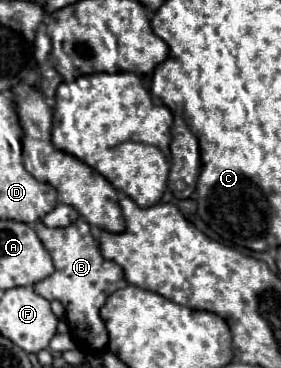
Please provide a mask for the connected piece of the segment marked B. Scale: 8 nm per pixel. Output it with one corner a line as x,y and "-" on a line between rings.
77,220
67,228
47,228
43,222
35,224
35,232
47,252
53,258
55,272
45,280
39,280
33,290
41,294
45,300
59,300
65,306
65,318
69,324
69,332
83,352
99,352
107,346
107,330
99,316
99,308
105,304
107,296
115,290
128,285
121,266
109,262
99,252
99,242
95,234
91,234
91,226
85,220

